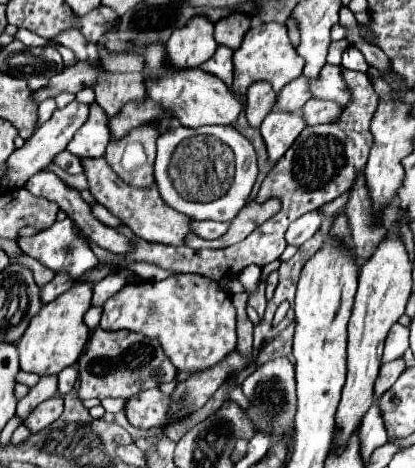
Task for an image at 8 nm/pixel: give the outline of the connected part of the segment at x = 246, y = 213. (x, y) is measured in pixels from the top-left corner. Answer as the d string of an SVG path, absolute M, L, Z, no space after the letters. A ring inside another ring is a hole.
M271 197L265 203L257 203L255 199L249 199L247 205L233 217L233 221L229 223L229 231L223 237L219 237L215 241L205 241L205 239L199 239L197 235L189 233L185 237L185 245L191 249L219 249L219 247L235 245L235 243L243 241L251 231L261 227L261 223L265 223L267 219L277 215L279 209L281 209L281 199L277 199L277 197Z

